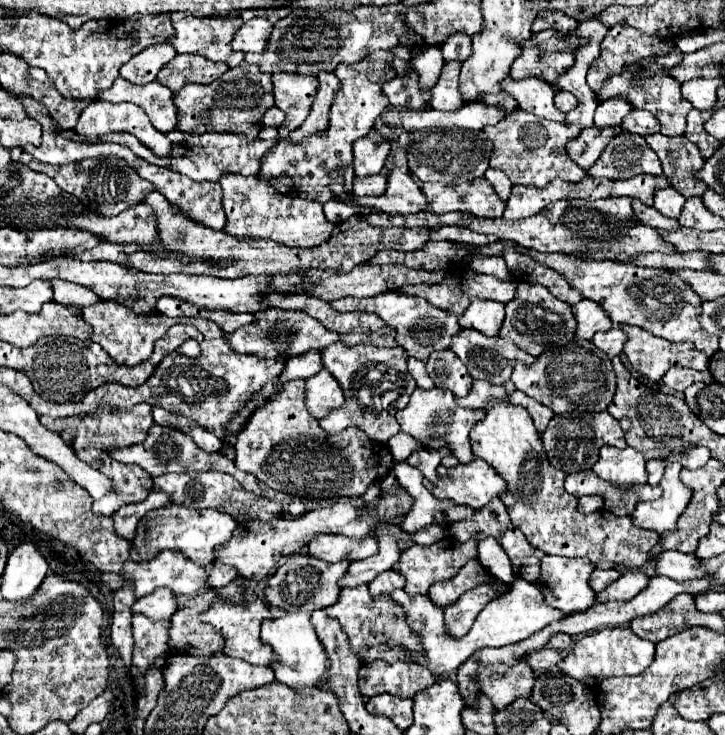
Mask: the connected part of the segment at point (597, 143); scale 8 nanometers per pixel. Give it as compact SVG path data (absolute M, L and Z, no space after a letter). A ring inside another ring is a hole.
M585 128L577 140L569 142L567 154L577 166L581 166L587 172L615 134L619 134L619 128L605 128L605 130Z

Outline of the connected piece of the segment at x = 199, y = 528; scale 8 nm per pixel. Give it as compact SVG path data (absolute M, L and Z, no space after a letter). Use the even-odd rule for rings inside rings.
M169 504L165 508L151 510L141 518L141 522L137 524L137 534L133 538L131 556L133 560L143 560L169 548L169 550L181 550L193 562L209 566L213 560L213 548L227 544L235 528L237 528L237 520L233 520L233 516L225 512L193 510L193 508Z

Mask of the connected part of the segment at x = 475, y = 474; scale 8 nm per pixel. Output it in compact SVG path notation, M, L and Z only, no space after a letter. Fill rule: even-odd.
M473 458L469 464L459 464L451 468L445 480L433 476L431 482L435 484L435 498L447 498L455 504L471 506L473 510L483 508L493 498L499 498L507 488L501 476L479 458Z

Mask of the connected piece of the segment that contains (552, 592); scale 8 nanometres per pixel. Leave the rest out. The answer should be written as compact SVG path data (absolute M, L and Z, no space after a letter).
M543 556L541 558L541 592L549 606L561 612L587 610L595 600L589 588L589 576L595 564L585 558Z

